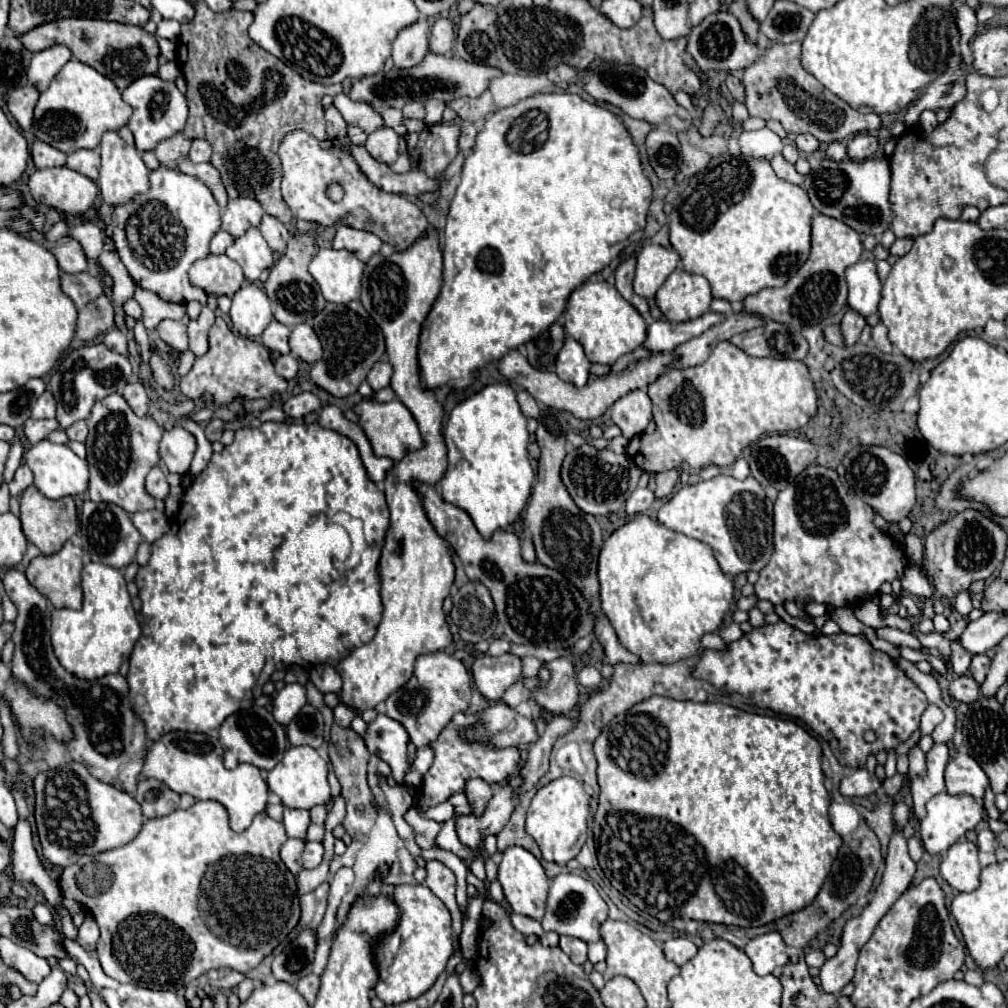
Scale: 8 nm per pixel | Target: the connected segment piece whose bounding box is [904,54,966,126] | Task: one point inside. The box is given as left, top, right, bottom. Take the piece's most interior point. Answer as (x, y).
(950, 87)

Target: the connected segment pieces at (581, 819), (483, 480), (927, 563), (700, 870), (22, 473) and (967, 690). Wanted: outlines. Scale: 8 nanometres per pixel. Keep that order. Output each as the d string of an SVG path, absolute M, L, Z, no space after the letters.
M568 776L552 780L536 792L536 796L528 806L526 832L540 846L544 860L566 864L580 852L588 832L588 826L586 826L588 808L590 808L590 796L584 792L584 786L578 780Z
M488 384L454 406L444 430L448 470L440 480L442 498L470 514L478 532L490 538L498 528L512 524L526 506L534 470L528 460L526 416L510 384Z
M964 510L962 514L954 516L950 522L940 524L936 530L932 530L928 534L926 544L924 544L924 572L932 578L932 584L934 584L934 594L932 594L930 602L952 600L952 598L956 598L958 592L968 590L972 582L986 580L1002 564L1004 552L1006 552L1006 532L1000 526L996 526L990 518L982 516L980 512Z
M652 696L632 706L628 712L616 716L596 738L594 754L598 760L598 784L600 784L600 802L592 826L598 850L598 862L610 884L642 912L658 918L660 922L668 922L672 918L690 918L700 922L716 922L726 926L734 924L746 928L746 926L764 926L790 912L802 910L816 898L824 878L832 868L842 838L834 832L828 820L830 798L824 788L824 774L820 768L822 748L818 740L812 738L796 722L762 714L748 714L738 708L714 702L698 704L692 700L678 702L664 696Z
M20 464L14 478L8 482L10 496L20 496L32 484L32 470L26 464Z
M964 674L950 680L950 694L960 702L974 704L980 698L980 686L970 674Z

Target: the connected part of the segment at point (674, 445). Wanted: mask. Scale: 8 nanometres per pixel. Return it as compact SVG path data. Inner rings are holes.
M720 342L704 364L692 368L672 368L648 386L648 396L654 404L654 434L642 434L640 440L630 440L628 456L646 472L664 472L688 464L704 468L708 464L734 464L746 446L756 442L766 432L790 432L806 426L816 414L816 390L804 362L752 358L730 342Z

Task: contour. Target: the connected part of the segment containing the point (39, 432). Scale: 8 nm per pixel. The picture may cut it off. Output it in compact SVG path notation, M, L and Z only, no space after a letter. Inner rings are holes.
M30 418L26 424L24 424L24 434L26 438L30 440L30 444L36 444L40 440L44 440L50 432L54 432L58 428L58 420L56 418L44 418L44 420L34 420Z

